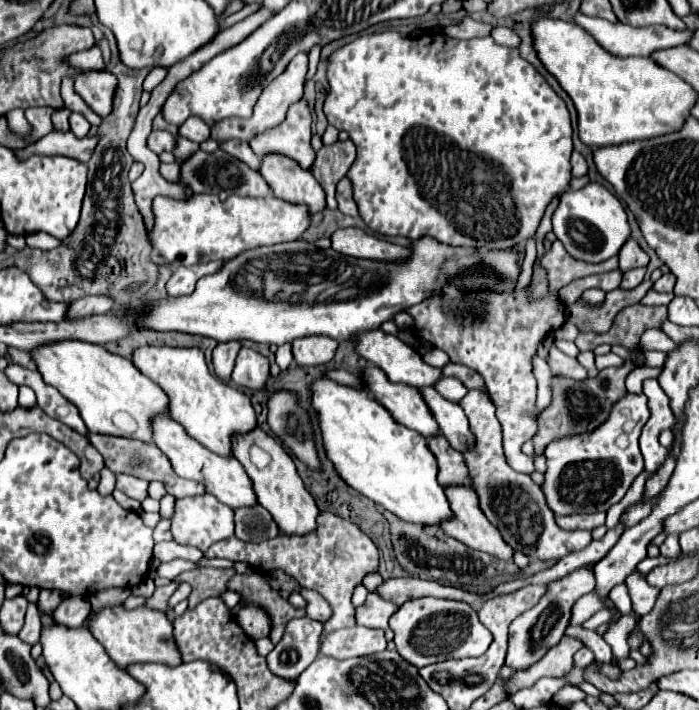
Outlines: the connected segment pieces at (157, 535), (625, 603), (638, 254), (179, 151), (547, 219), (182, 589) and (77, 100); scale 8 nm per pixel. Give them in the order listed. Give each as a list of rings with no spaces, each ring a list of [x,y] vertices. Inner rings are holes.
[[[161,518],[159,520],[159,524],[155,526],[155,530],[153,530],[153,538],[155,538],[155,542],[161,542],[161,540],[171,540],[173,536],[171,536],[171,522],[167,520],[167,518]]]
[[[625,583],[615,586],[609,593],[609,598],[615,603],[623,615],[634,614]]]
[[[629,238],[623,246],[621,246],[621,252],[619,252],[619,268],[625,272],[625,270],[631,270],[631,268],[637,268],[637,266],[647,266],[649,262],[649,256],[639,248],[639,244]]]
[[[177,136],[177,146],[175,146],[175,158],[177,160],[185,160],[185,158],[191,158],[195,152],[199,150],[199,144],[195,144],[195,142],[191,142],[191,140],[187,140],[187,138],[181,138],[181,136]]]
[[[560,195],[556,196],[551,203],[547,206],[545,213],[542,217],[540,225],[536,231],[536,248],[537,248],[537,258],[541,258],[545,254],[545,246],[543,245],[543,240],[548,232],[552,230],[552,215],[558,206]]]
[[[179,582],[179,586],[177,586],[177,590],[175,590],[175,594],[171,596],[171,600],[169,600],[169,606],[173,608],[175,604],[179,604],[181,600],[185,600],[187,596],[189,596],[189,592],[191,592],[191,586],[187,584],[187,582]]]
[[[63,78],[63,82],[61,82],[61,98],[63,98],[63,102],[65,102],[65,108],[68,108],[72,112],[81,112],[87,120],[89,120],[89,124],[95,128],[99,122],[101,122],[101,116],[97,116],[83,100],[81,100],[81,96],[73,90],[73,78]]]

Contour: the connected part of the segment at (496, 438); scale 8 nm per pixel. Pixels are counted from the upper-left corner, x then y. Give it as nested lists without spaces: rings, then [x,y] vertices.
[[[483,388],[469,390],[465,398],[459,402],[465,410],[471,430],[477,438],[475,448],[465,452],[465,462],[469,466],[469,474],[473,474],[473,482],[477,486],[477,496],[481,500],[481,510],[497,526],[509,546],[513,550],[535,556],[539,560],[561,560],[571,552],[579,552],[589,544],[589,532],[585,530],[561,530],[555,524],[553,512],[545,506],[545,496],[541,488],[531,480],[531,476],[515,472],[501,450],[501,426],[495,416],[495,406],[489,394]]]

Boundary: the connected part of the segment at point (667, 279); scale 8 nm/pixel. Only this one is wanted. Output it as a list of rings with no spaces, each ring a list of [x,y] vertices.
[[[669,272],[669,274],[663,274],[663,276],[653,284],[653,288],[655,288],[657,292],[673,292],[675,282],[677,282],[677,278]]]

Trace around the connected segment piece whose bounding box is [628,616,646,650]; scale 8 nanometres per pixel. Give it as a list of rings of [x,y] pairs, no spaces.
[[[636,616],[636,624],[631,636],[628,638],[630,649],[639,650],[642,642],[646,640],[643,633],[639,629],[640,617]]]

